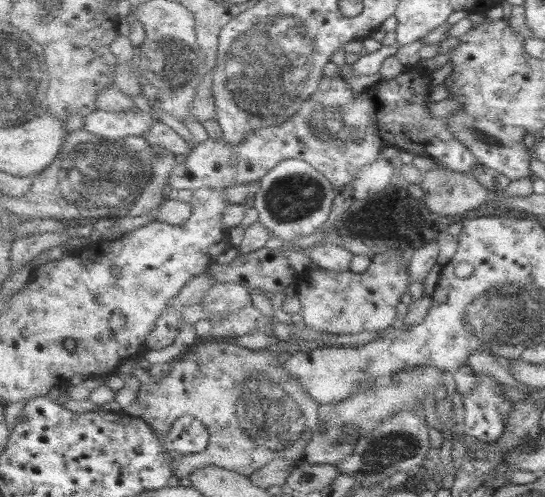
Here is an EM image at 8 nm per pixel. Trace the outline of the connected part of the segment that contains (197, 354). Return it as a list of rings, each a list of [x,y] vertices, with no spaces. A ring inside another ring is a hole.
[[[234,340],[199,341],[180,359],[172,362],[172,369],[167,376],[155,384],[141,385],[138,399],[144,405],[142,418],[152,425],[160,437],[165,437],[181,416],[200,419],[209,430],[210,442],[205,451],[177,454],[174,457],[172,470],[177,478],[188,478],[196,469],[204,468],[207,464],[250,476],[274,459],[299,457],[318,430],[320,403],[295,378],[289,373],[286,364],[279,363],[277,357],[267,350],[247,349]]]

